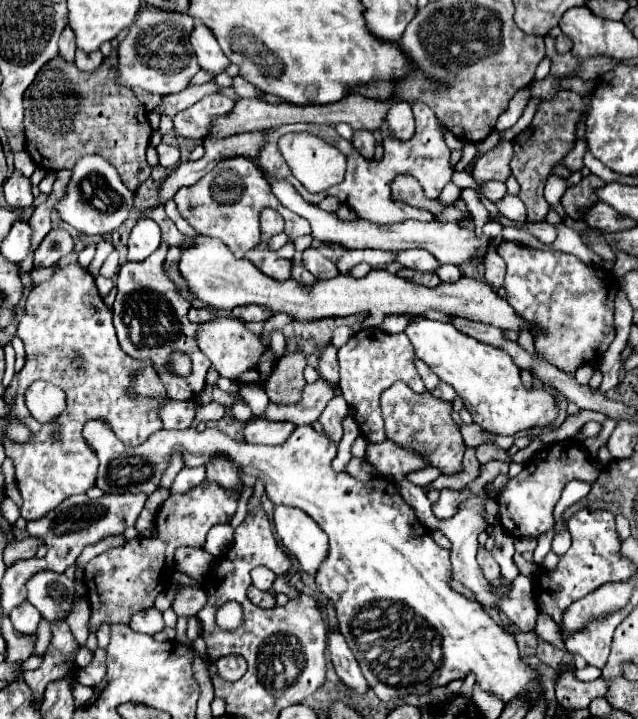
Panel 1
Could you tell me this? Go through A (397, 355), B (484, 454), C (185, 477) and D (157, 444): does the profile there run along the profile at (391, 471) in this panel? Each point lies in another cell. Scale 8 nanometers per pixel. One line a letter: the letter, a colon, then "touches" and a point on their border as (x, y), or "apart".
A: touches (377, 442)
B: apart
C: apart
D: touches (386, 477)

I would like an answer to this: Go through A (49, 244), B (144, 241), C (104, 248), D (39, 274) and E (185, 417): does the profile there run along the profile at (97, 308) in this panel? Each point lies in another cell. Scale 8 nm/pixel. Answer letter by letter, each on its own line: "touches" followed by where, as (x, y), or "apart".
A: touches (66, 256)
B: apart
C: touches (90, 274)
D: touches (48, 279)
E: touches (157, 412)

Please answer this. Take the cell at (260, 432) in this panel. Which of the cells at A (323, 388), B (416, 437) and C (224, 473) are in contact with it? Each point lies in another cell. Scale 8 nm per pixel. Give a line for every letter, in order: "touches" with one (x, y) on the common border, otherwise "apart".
A: touches (278, 421)
B: apart
C: apart

